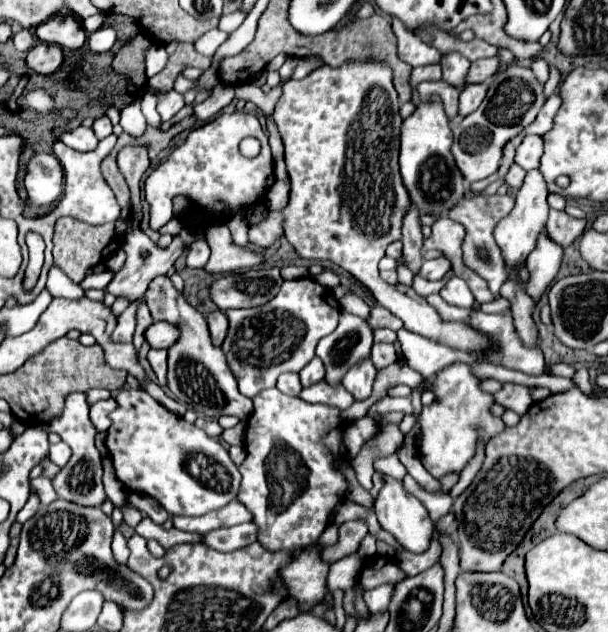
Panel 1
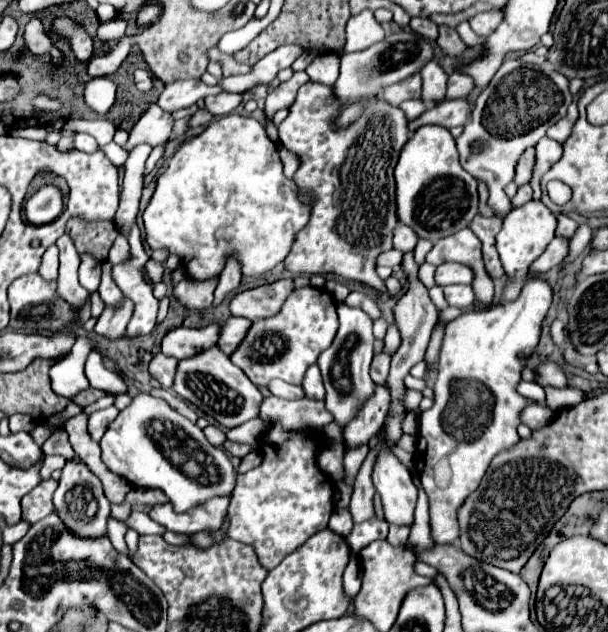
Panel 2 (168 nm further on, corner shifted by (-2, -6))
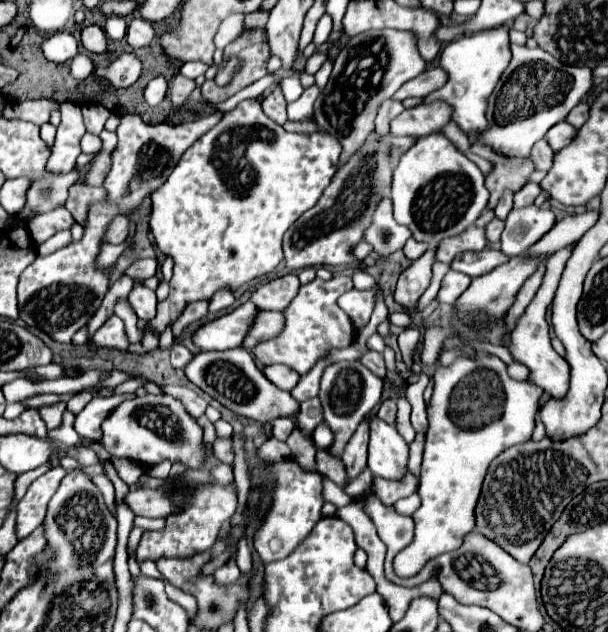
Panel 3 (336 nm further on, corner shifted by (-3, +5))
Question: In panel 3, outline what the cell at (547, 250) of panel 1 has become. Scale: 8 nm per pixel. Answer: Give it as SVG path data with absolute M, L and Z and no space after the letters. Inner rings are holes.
M478 354L476 360L458 358L450 366L438 366L434 374L434 392L428 406L430 428L426 432L426 446L424 446L422 468L420 468L418 494L422 498L422 506L412 514L416 524L414 542L394 558L394 572L398 576L402 578L414 576L416 572L420 572L420 568L424 568L428 560L444 552L456 550L458 544L464 540L464 536L474 530L476 526L474 508L488 466L500 452L530 440L536 424L536 410L540 396L542 390L538 386L530 382L526 384L526 380L524 382L512 380L506 374L506 364L500 364L500 358L492 354Z

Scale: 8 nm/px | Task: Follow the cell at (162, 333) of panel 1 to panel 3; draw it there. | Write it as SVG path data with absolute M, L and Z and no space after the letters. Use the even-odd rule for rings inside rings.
M246 302L234 312L204 324L194 334L196 346L200 346L202 350L238 348L244 342L244 332L248 332L248 324L252 324L252 316L256 316L256 312L258 308Z

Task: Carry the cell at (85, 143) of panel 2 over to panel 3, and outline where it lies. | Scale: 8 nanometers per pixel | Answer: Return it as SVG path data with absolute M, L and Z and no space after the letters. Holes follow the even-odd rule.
M84 104L82 112L84 112L86 130L92 134L100 134L104 130L106 120L112 116L112 112L108 108L104 108L102 104Z

